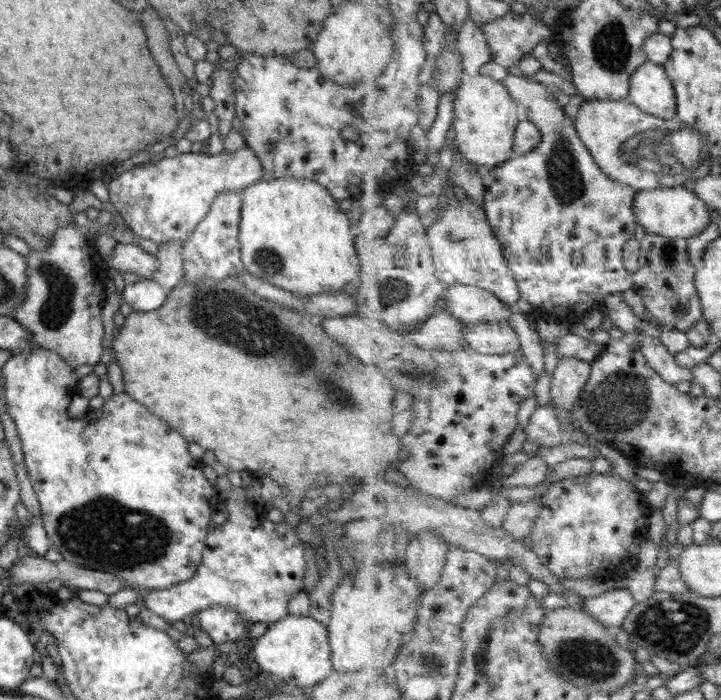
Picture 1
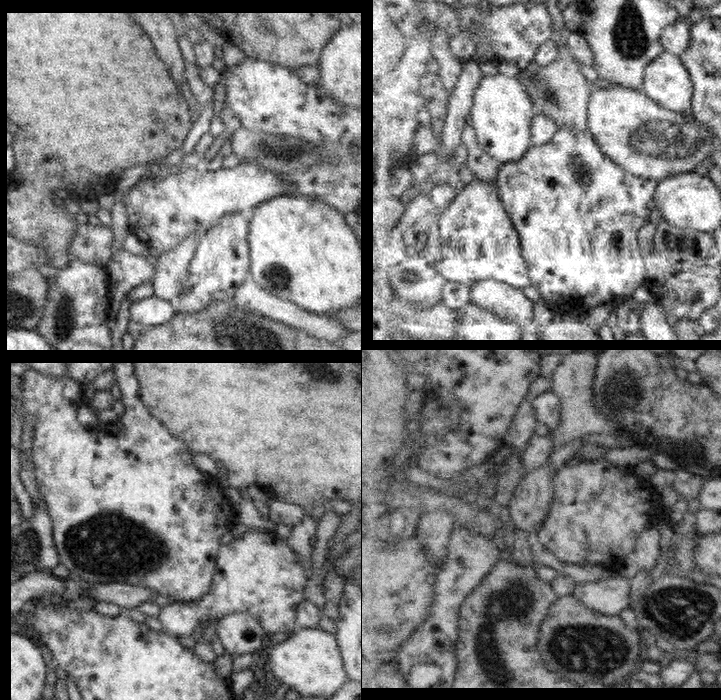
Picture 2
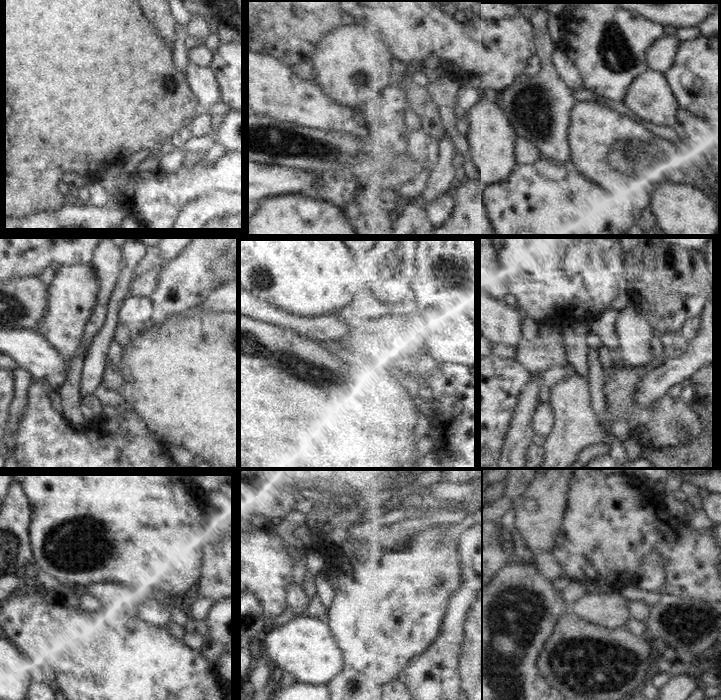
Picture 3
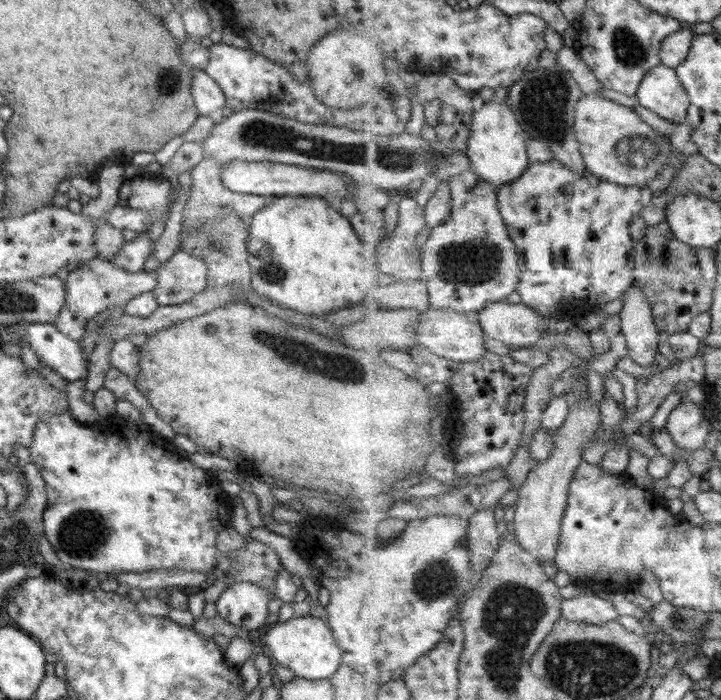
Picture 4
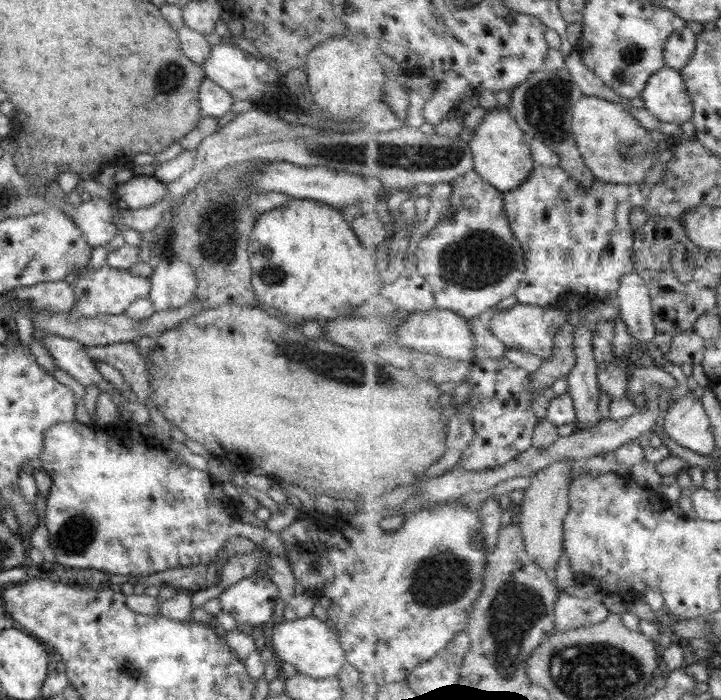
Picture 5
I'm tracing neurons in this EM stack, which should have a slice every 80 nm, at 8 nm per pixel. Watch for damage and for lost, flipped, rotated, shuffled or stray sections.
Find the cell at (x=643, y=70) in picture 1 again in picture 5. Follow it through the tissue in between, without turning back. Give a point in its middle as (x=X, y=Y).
(x=667, y=95)

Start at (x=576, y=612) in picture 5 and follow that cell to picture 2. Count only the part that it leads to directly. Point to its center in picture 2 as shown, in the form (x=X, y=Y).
(x=612, y=597)

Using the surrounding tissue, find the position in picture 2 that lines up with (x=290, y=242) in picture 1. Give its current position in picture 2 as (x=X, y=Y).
(x=297, y=254)

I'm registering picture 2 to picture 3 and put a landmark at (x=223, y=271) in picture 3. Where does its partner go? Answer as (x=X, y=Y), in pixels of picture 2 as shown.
(x=238, y=275)

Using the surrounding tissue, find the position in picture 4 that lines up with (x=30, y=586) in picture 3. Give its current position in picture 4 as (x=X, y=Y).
(x=44, y=574)

